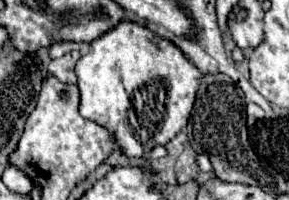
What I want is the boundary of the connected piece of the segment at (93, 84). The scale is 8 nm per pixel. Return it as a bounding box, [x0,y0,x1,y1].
[76,21,200,157]

